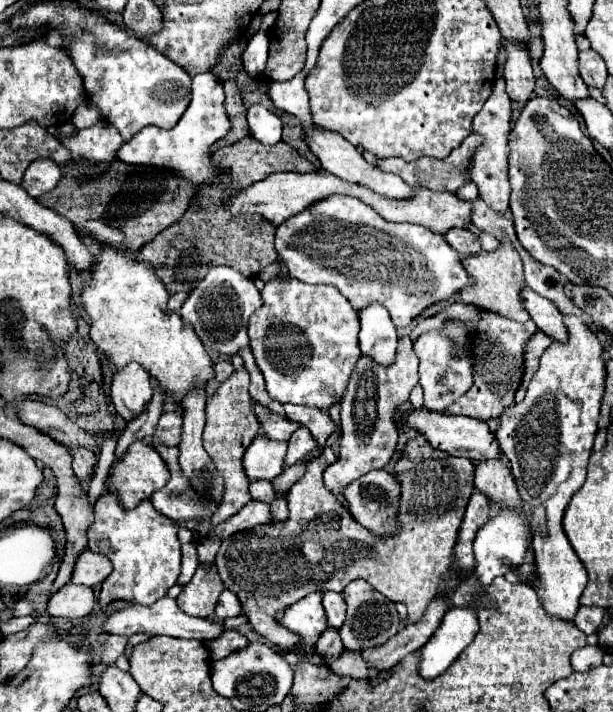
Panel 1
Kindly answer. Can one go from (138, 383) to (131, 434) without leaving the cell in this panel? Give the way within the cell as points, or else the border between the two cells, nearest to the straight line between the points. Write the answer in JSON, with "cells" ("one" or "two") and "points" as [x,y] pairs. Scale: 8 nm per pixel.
{"cells":"two","points":[[127,421],[132,421],[147,406],[149,399],[152,397],[153,385],[155,383]]}

